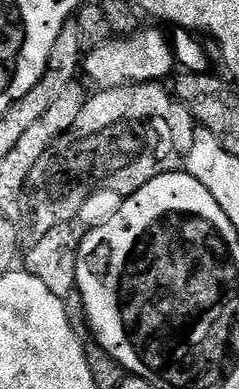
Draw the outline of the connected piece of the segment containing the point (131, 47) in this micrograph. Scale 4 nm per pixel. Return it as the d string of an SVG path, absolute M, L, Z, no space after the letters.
M142 28L136 33L128 35L117 35L110 39L107 43L103 43L103 47L95 47L88 50L83 58L83 73L90 77L97 84L98 90L114 89L120 85L135 85L139 81L155 81L164 82L165 76L169 72L172 74L175 69L175 58L173 56L173 46L170 38L165 37L157 29Z

